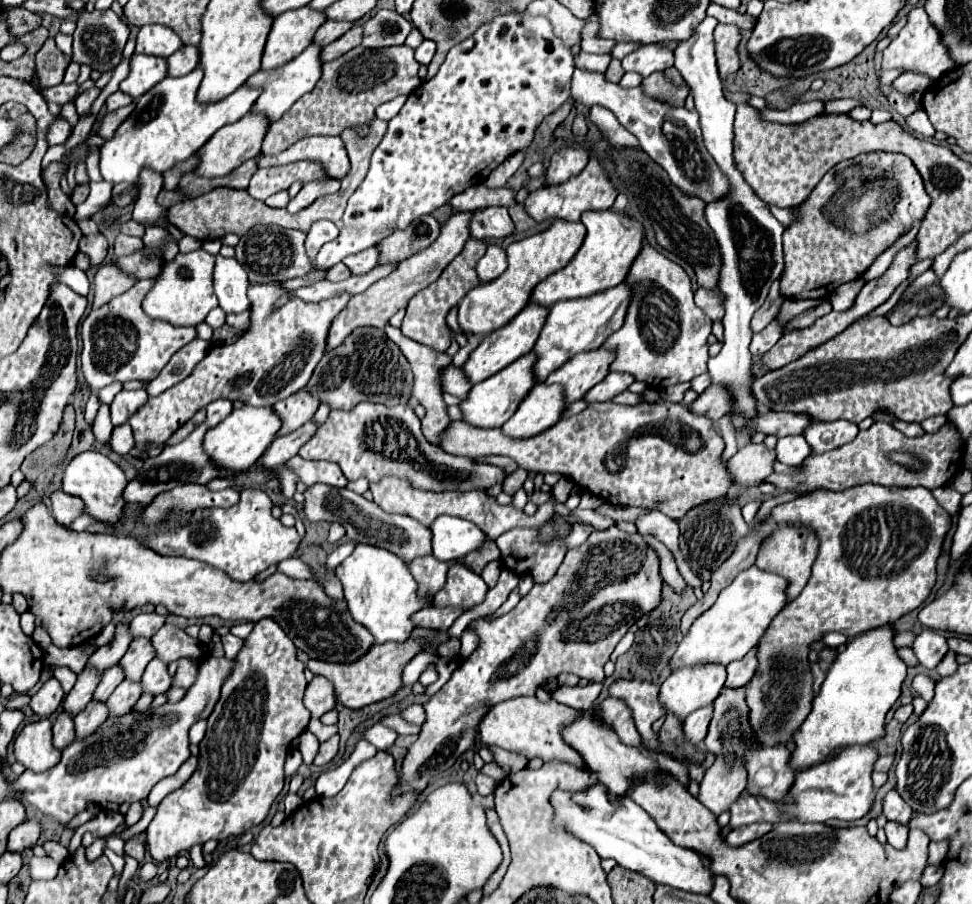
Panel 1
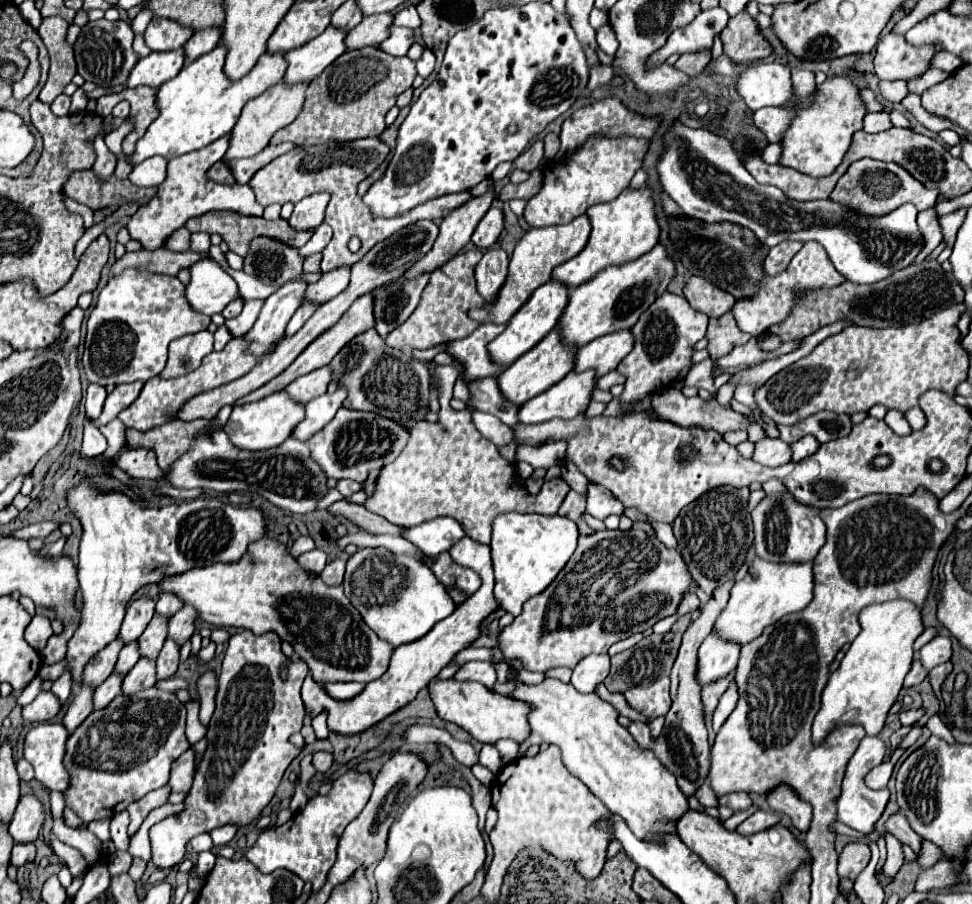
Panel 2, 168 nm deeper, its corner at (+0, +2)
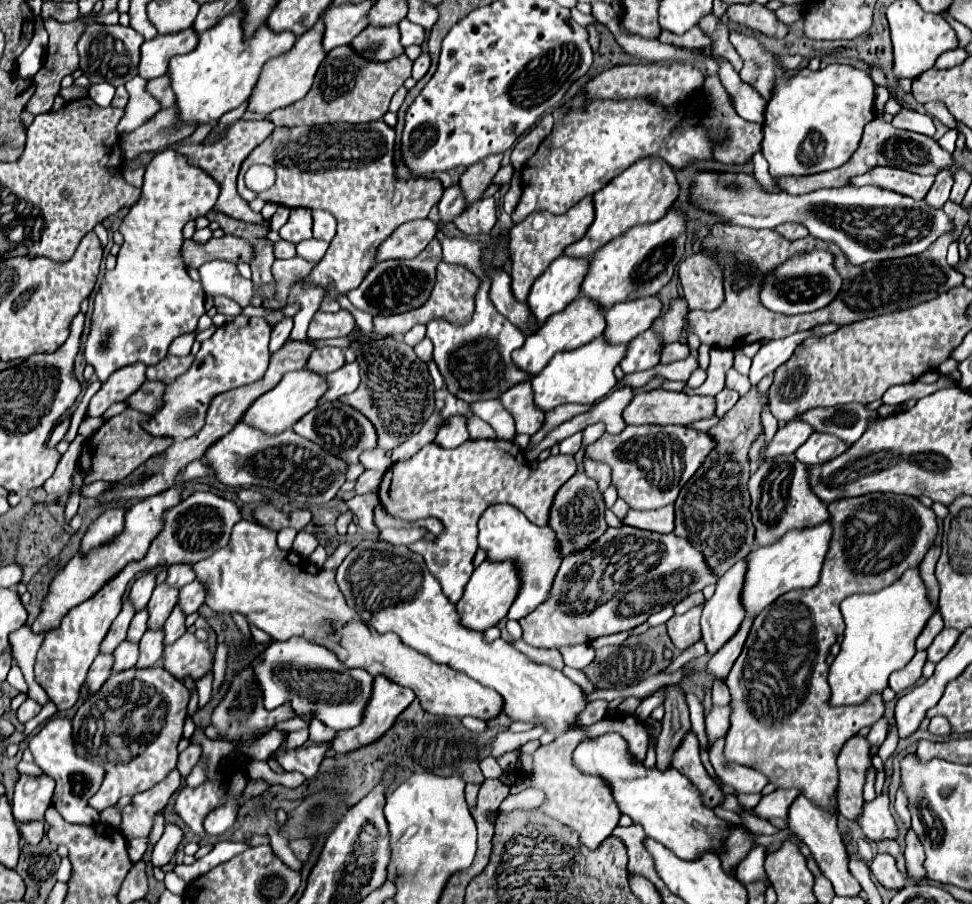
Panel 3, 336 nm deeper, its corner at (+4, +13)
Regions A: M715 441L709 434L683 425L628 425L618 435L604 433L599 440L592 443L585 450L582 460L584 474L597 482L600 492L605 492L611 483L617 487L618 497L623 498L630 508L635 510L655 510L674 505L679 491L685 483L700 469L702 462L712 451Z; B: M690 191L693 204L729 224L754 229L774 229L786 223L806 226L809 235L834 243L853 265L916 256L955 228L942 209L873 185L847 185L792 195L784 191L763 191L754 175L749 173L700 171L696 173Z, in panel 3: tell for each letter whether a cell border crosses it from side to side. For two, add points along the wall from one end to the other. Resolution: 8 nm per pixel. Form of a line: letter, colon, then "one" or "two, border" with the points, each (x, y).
A: two, border (585, 457), (605, 463), (611, 470), (612, 482)
B: one

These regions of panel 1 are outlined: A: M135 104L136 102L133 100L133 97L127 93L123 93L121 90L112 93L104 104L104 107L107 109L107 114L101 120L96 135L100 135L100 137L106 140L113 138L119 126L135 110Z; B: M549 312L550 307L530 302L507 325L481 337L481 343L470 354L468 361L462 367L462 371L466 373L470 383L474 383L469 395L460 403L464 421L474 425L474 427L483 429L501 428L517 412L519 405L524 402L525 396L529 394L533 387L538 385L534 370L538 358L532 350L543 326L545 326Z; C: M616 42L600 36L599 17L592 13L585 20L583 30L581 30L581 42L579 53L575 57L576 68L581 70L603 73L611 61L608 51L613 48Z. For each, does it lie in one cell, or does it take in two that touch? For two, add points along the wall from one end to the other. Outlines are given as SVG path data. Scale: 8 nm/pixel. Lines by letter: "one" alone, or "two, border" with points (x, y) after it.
A: two, border (134, 102), (120, 107), (107, 112)
B: two, border (531, 351), (523, 356), (519, 356), (491, 376), (474, 384)
C: two, border (580, 50), (591, 53), (607, 53)

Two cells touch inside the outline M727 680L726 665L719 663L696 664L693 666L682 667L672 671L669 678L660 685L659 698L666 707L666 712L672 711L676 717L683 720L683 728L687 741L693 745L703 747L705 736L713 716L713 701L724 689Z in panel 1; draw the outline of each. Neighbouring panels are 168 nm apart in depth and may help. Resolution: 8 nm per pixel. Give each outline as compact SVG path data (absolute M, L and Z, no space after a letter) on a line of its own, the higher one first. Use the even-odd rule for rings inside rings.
M696 664L672 671L660 685L659 698L676 717L685 720L693 710L713 704L724 689L727 680L726 665Z
M704 705L683 720L683 728L687 741L703 747L705 736L713 716L714 705Z

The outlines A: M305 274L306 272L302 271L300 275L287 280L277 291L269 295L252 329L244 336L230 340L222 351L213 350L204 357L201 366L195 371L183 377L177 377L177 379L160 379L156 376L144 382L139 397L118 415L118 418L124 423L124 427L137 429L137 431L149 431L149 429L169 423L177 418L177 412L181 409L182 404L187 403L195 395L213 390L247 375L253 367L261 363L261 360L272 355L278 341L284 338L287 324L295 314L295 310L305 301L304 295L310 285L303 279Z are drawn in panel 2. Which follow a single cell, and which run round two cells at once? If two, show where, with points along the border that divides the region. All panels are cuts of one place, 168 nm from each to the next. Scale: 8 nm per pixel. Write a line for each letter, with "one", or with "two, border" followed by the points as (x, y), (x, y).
A: two, border (243, 337), (249, 343), (249, 349), (254, 354), (264, 353), (277, 342)

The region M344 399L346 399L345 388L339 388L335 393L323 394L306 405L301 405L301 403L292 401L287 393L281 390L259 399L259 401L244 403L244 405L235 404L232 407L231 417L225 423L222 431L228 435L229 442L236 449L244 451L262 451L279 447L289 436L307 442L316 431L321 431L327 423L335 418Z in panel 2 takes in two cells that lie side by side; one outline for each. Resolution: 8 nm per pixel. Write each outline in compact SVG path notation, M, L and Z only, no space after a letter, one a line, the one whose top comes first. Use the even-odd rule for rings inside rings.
M339 388L335 393L323 394L304 405L304 419L298 423L290 435L293 439L307 442L315 435L316 431L321 431L327 423L331 422L337 414L337 410L342 407L346 399L345 388Z
M284 390L272 393L259 401L244 403L244 405L235 404L232 408L231 417L222 431L228 435L229 442L236 449L244 451L262 451L279 447L305 416L304 405L292 401Z

